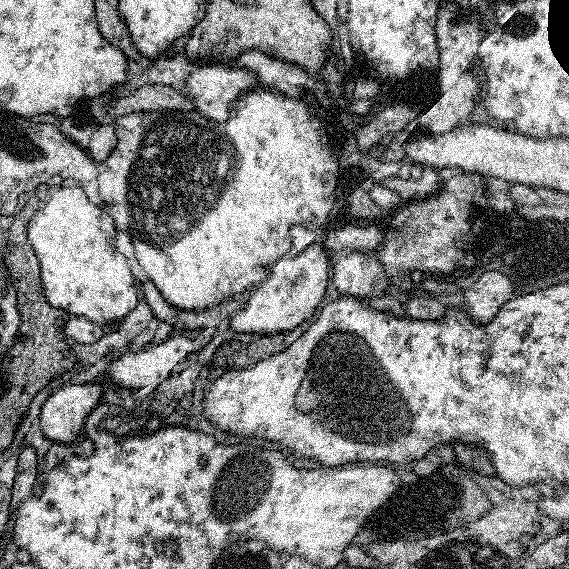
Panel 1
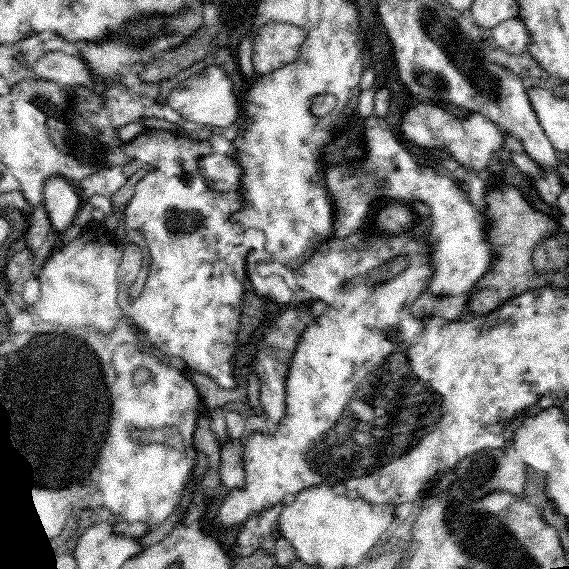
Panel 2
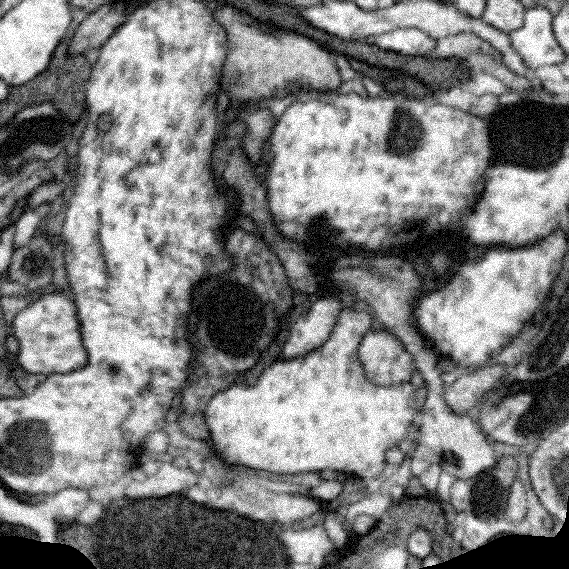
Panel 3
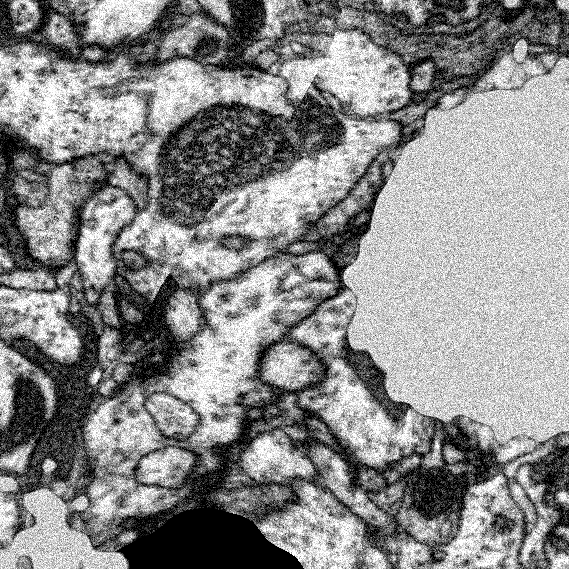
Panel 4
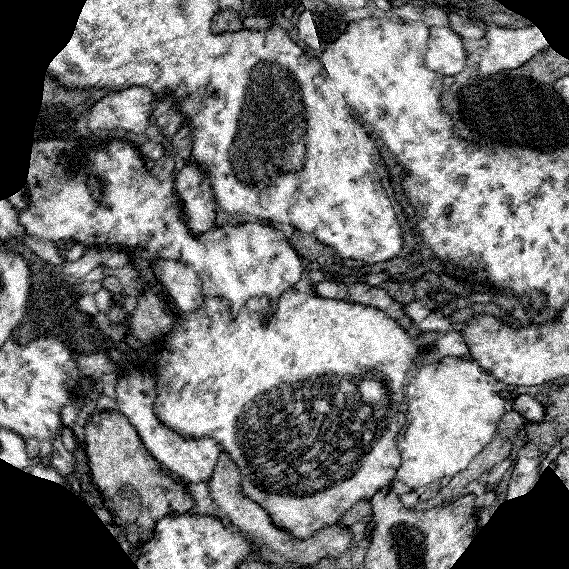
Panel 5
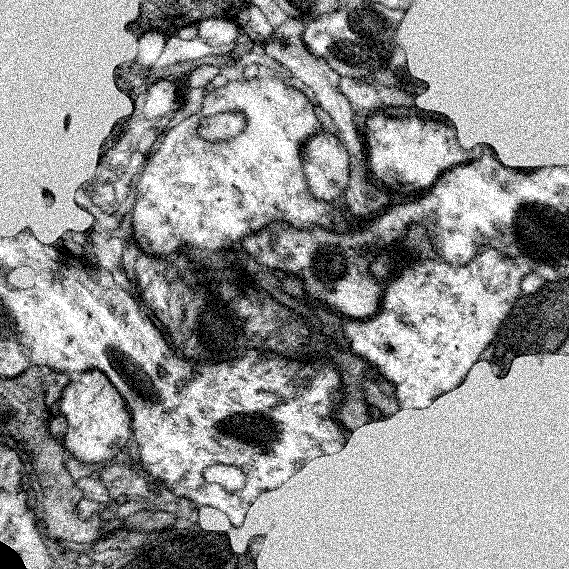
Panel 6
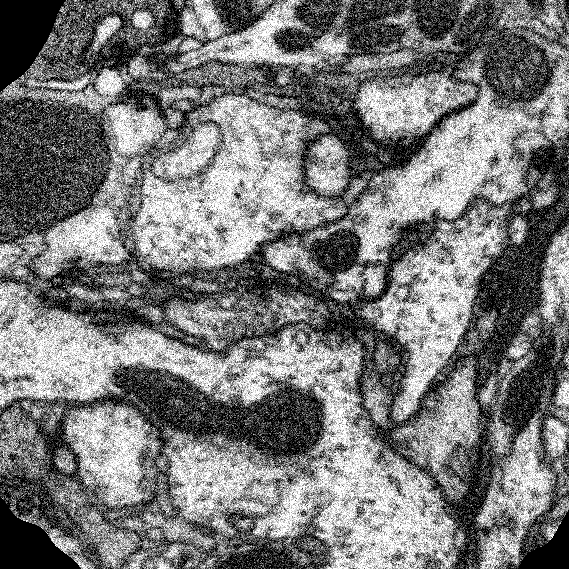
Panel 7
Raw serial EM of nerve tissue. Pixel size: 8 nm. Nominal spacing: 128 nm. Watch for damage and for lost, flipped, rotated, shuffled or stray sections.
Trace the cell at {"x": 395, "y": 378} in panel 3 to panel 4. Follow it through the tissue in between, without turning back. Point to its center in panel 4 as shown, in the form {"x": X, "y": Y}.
{"x": 291, "y": 368}

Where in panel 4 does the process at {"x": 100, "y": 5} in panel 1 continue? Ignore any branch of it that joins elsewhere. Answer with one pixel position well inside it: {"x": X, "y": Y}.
{"x": 59, "y": 33}

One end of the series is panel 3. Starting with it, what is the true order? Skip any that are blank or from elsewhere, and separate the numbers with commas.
3, 6, 7, 2, 4, 5, 1

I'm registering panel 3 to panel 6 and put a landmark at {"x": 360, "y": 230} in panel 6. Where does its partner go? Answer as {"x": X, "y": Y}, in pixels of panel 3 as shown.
{"x": 382, "y": 279}

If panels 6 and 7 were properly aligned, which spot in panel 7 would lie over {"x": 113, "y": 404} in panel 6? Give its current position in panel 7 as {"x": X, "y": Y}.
{"x": 126, "y": 425}

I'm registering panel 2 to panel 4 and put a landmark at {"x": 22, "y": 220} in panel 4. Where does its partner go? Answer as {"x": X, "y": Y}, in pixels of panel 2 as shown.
{"x": 553, "y": 222}

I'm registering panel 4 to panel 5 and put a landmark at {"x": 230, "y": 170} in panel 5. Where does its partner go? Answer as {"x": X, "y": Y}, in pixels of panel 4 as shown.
{"x": 325, "y": 351}

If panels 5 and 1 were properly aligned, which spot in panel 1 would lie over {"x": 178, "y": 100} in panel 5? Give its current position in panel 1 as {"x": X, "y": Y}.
{"x": 444, "y": 342}

